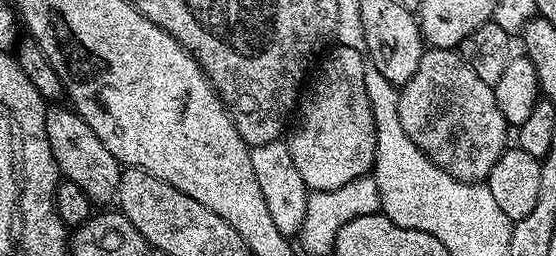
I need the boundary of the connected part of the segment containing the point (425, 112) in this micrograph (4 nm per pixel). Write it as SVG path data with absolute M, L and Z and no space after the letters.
M423 50L416 73L401 84L396 102L404 133L440 169L465 183L485 180L508 146L508 124L504 113L500 113L500 105L496 105L493 86L480 81L457 50Z

